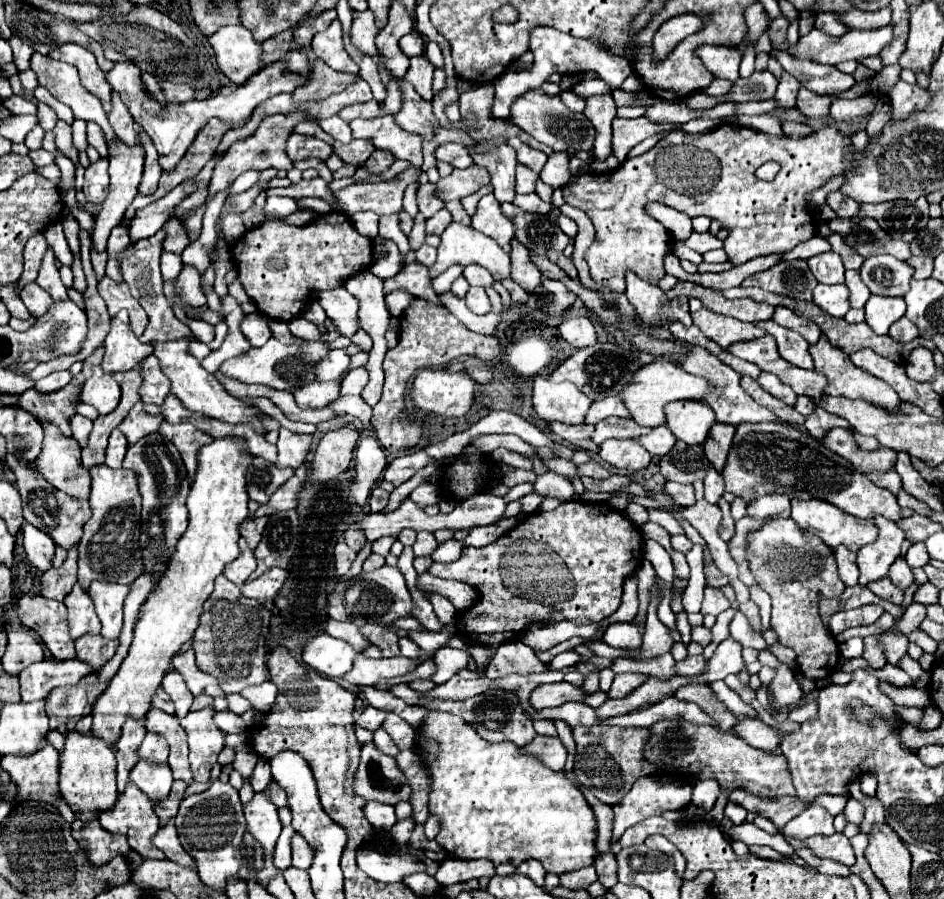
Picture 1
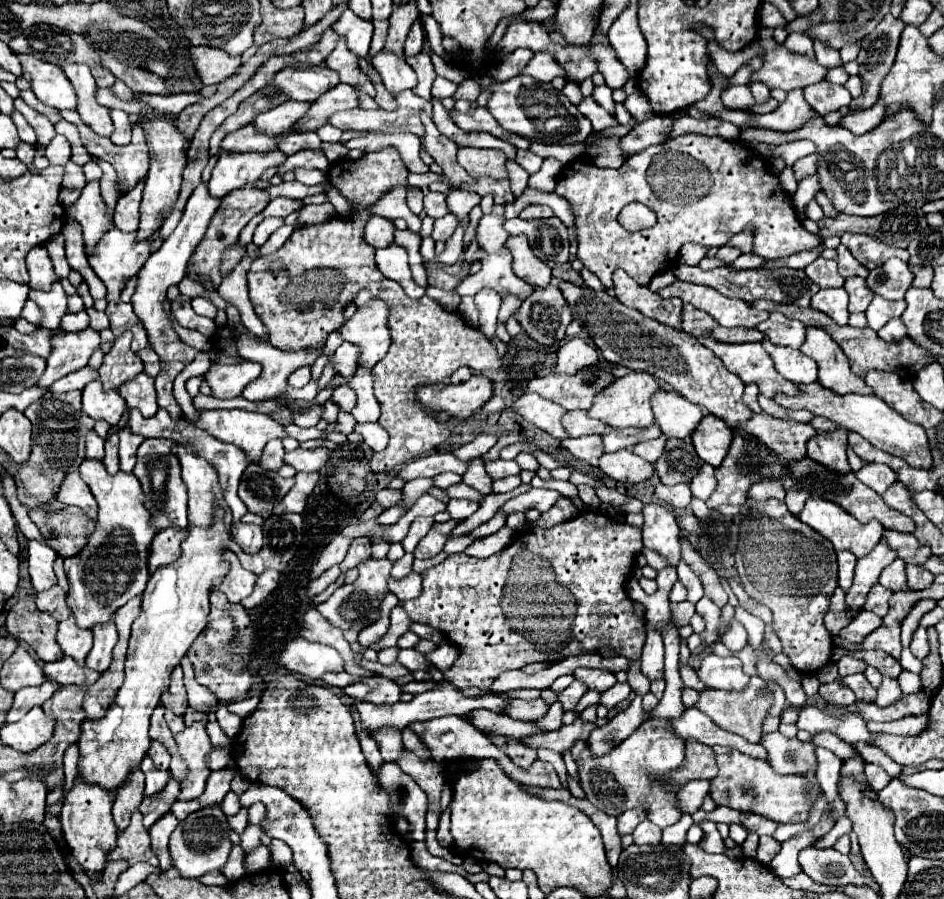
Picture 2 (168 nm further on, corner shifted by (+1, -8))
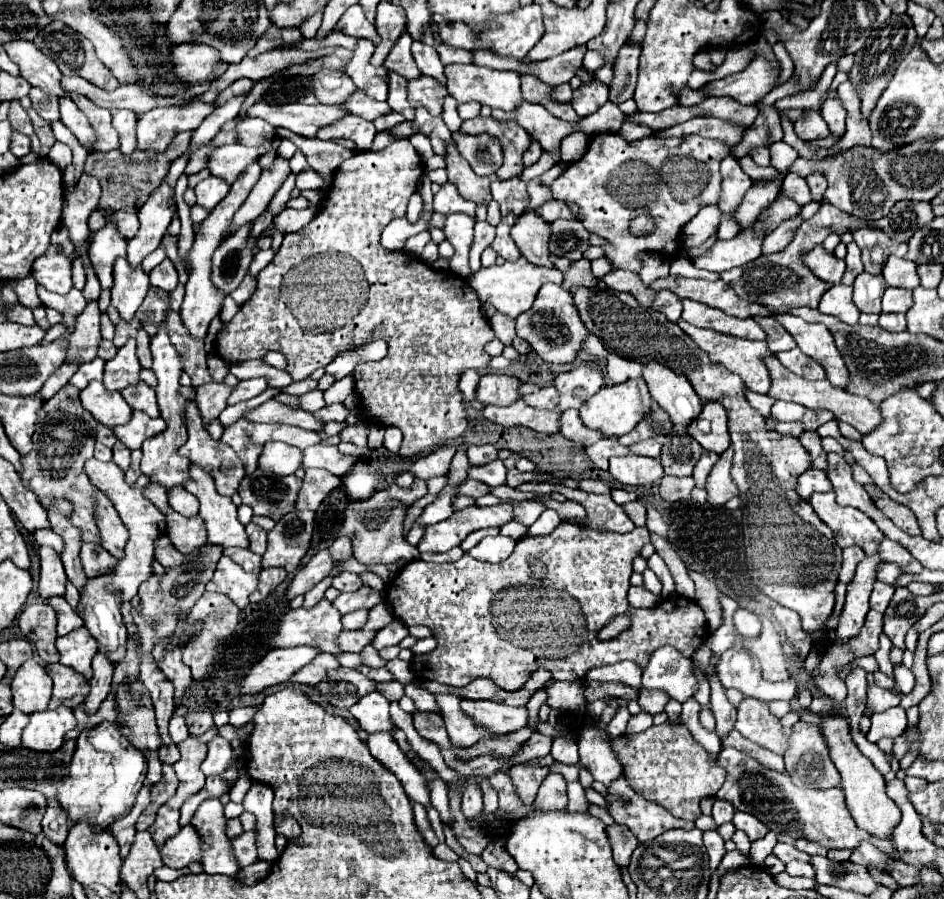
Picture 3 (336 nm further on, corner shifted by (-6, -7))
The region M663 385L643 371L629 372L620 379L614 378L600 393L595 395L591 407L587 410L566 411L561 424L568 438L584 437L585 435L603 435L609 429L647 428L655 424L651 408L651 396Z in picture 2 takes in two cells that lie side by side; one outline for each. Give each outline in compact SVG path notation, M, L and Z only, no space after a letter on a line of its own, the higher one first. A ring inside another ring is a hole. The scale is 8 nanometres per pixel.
M643 371L629 372L620 379L614 378L600 393L595 395L591 407L586 410L587 415L593 419L599 419L609 429L647 428L655 424L651 408L651 396L663 385L658 380Z
M586 410L566 411L562 417L561 424L568 438L584 437L585 435L603 435L609 431L605 423L599 419L593 419L587 415Z

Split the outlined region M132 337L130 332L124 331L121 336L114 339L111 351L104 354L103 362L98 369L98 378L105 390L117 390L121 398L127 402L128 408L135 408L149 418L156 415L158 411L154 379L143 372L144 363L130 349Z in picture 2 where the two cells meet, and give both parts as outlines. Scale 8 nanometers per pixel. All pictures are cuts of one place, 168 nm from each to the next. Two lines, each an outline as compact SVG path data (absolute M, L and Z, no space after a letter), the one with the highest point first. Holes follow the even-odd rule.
M124 331L114 339L111 351L104 354L101 367L98 369L98 378L105 390L117 390L126 380L134 379L143 372L144 363L130 349L133 335Z
M139 373L134 379L122 383L117 392L125 399L128 408L135 408L146 418L157 414L156 390L154 379L150 375Z

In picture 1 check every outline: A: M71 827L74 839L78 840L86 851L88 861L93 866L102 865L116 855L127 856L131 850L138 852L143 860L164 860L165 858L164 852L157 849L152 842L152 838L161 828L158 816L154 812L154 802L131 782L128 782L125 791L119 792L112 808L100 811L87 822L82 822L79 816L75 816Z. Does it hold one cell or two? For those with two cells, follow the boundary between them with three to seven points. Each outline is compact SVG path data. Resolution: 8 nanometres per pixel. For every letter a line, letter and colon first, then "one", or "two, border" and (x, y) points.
A: two, border (97, 816), (102, 826), (112, 832), (122, 834), (127, 839), (131, 849)

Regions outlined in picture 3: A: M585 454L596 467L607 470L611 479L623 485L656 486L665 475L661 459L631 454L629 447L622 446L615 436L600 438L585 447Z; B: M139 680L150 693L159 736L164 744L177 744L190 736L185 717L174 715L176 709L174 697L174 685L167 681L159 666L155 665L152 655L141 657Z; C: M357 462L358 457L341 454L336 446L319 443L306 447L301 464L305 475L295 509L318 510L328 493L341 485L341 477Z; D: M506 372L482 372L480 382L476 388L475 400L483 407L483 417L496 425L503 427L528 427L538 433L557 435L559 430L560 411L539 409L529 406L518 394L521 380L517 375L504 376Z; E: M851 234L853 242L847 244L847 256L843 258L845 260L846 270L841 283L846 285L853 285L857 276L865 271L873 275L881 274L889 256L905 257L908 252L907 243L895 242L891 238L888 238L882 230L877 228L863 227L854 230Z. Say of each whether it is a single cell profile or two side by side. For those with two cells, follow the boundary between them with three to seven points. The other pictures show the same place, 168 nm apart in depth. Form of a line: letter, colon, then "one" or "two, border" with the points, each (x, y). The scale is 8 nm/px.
A: two, border (629, 453), (611, 457), (608, 460), (607, 471)
B: two, border (173, 714), (168, 723), (168, 732), (173, 742)
C: two, border (305, 471), (309, 467), (322, 468), (340, 477)
D: two, border (520, 398), (518, 397), (508, 405), (488, 404), (484, 407)
E: two, border (853, 242), (860, 251), (860, 258), (865, 270)

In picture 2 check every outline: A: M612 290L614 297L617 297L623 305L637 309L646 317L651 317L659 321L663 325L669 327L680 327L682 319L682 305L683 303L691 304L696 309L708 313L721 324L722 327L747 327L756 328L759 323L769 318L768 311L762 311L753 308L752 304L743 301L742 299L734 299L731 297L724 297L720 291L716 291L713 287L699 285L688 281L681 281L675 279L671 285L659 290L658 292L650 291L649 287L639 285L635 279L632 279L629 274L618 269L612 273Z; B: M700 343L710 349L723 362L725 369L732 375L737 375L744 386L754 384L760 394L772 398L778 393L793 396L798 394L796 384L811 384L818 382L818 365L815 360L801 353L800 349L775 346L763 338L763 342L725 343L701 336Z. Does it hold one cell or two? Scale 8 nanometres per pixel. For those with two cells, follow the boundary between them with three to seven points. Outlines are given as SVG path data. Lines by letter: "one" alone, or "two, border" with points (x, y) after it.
A: two, border (657, 294), (662, 297), (676, 296), (682, 303)
B: two, border (762, 342), (763, 349), (771, 359), (774, 368), (795, 384)

